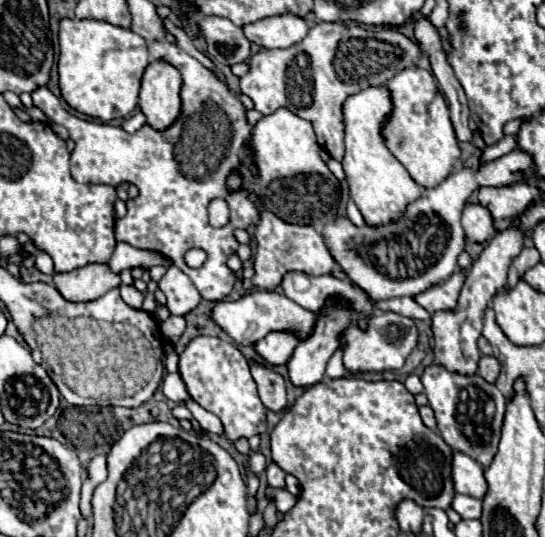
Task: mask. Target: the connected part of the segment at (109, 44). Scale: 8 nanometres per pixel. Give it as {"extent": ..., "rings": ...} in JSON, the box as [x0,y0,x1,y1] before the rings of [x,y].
{"extent":[58,18,150,122],"rings":[[[64,18],[60,22],[60,60],[58,60],[60,92],[70,108],[74,108],[90,118],[98,118],[102,122],[110,122],[114,118],[126,118],[138,104],[140,80],[142,80],[142,74],[148,64],[150,64],[150,54],[148,54],[146,40],[142,36],[136,36],[128,28],[112,26],[112,24],[100,22],[100,20]]]}

